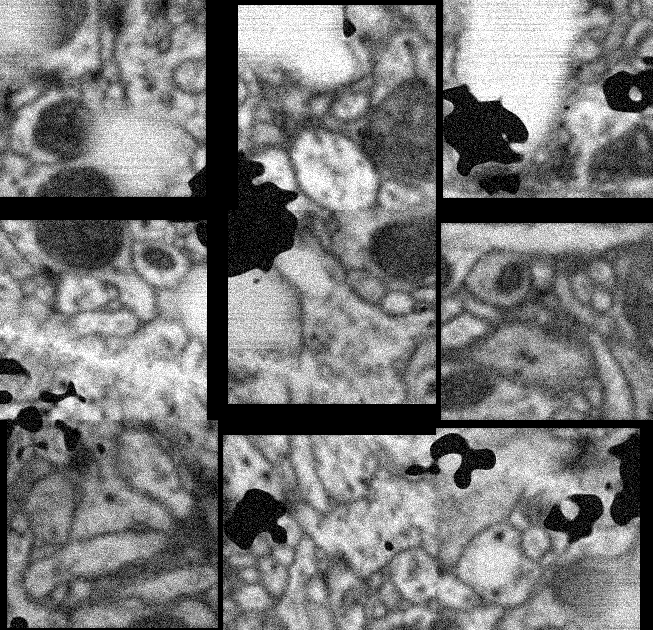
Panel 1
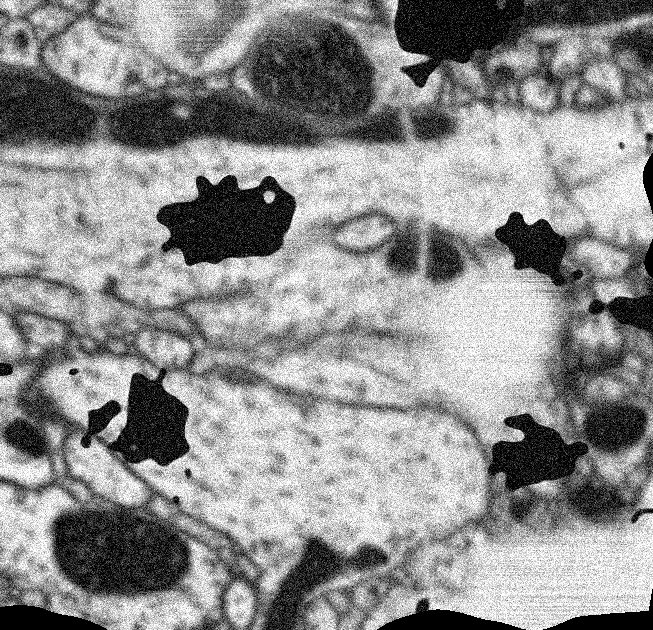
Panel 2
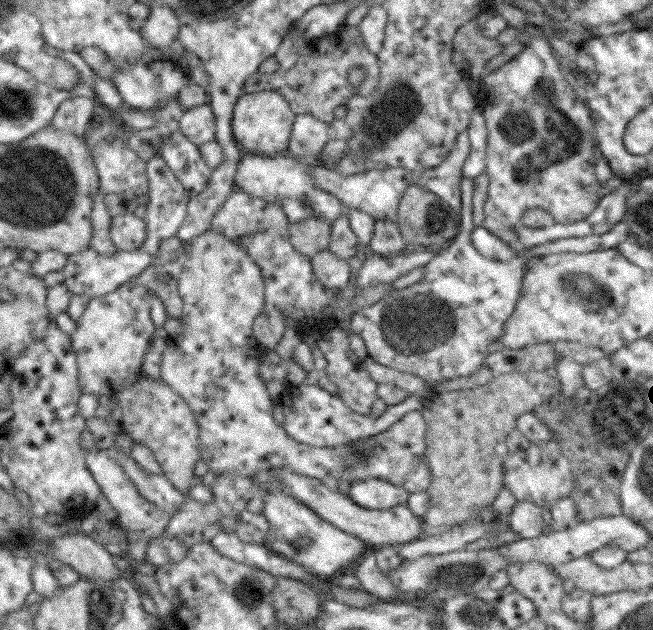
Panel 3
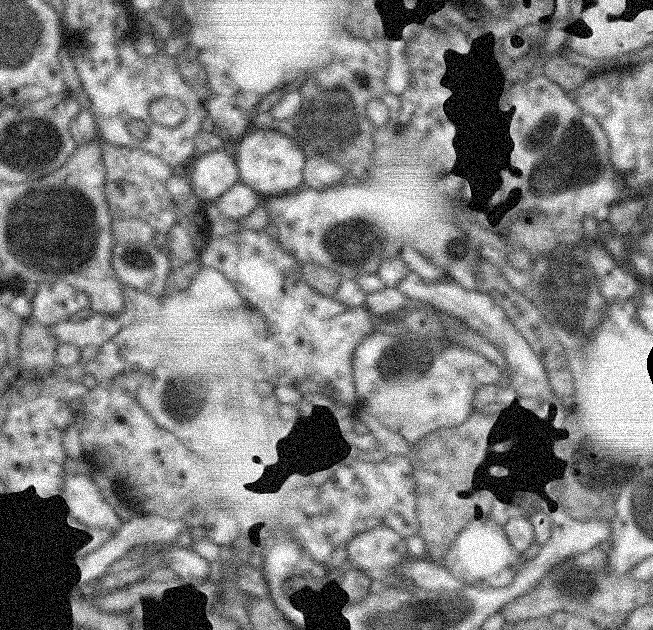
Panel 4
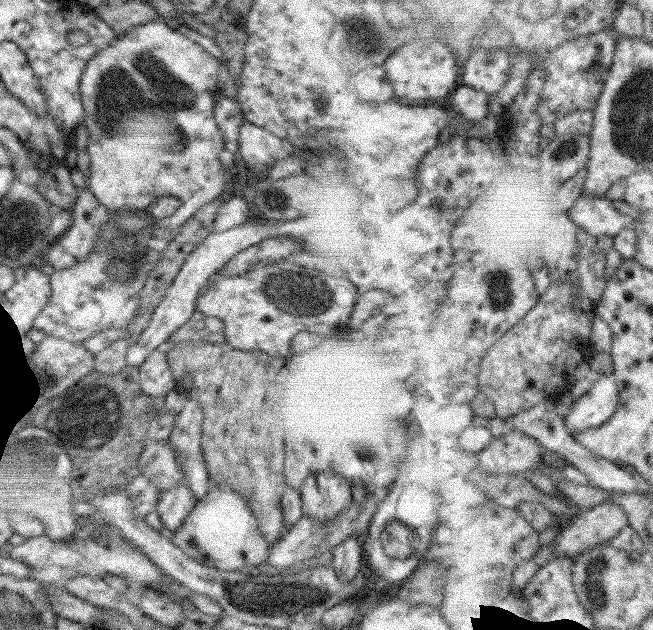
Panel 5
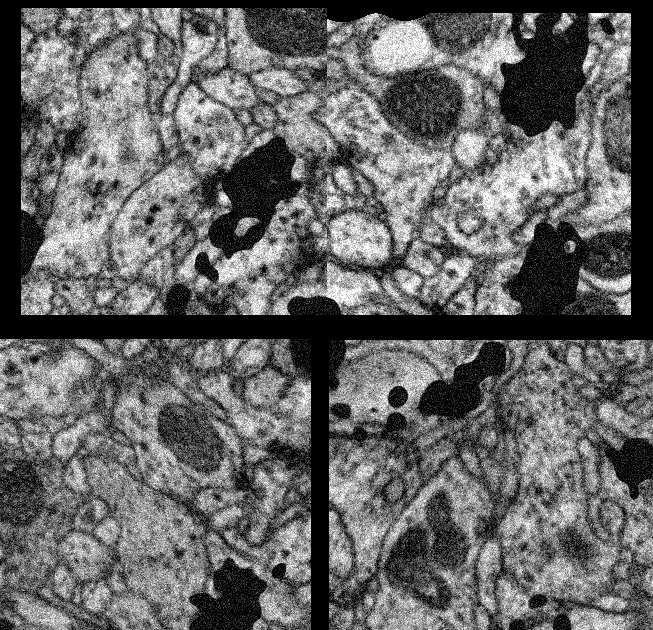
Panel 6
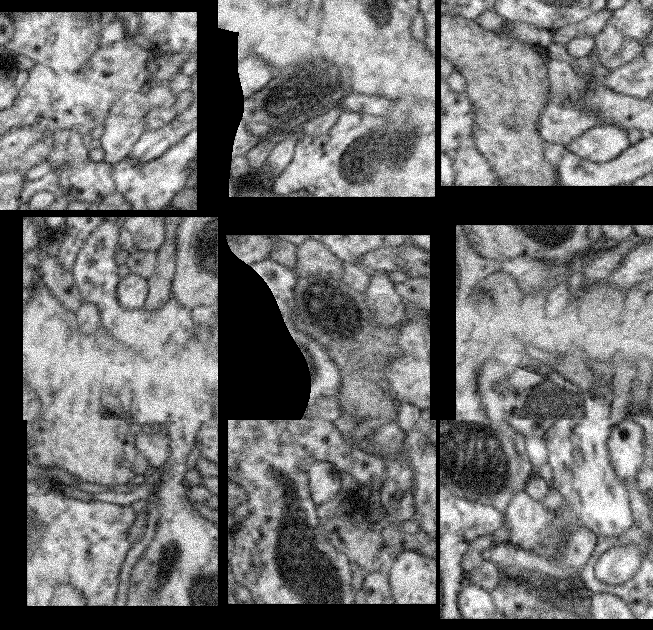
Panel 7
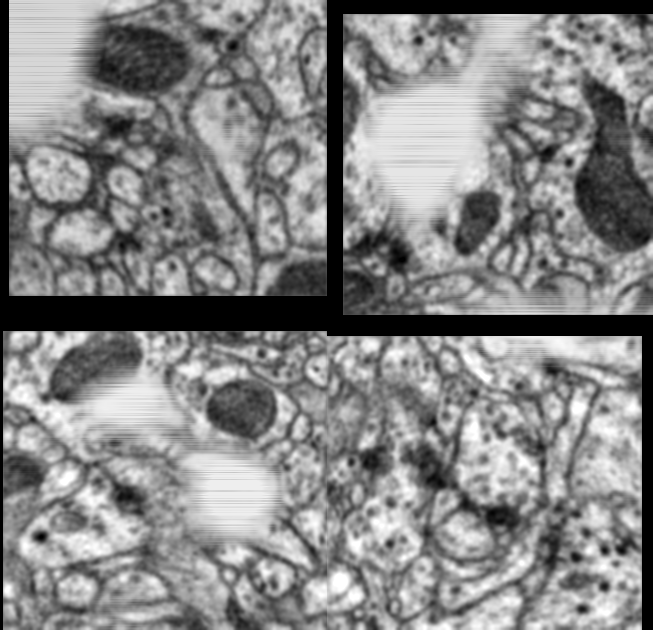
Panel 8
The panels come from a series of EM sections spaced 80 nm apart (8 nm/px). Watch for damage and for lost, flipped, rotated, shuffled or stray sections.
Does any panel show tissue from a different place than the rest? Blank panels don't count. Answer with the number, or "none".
2

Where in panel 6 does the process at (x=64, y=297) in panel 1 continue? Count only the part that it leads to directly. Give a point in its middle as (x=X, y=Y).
(x=279, y=81)

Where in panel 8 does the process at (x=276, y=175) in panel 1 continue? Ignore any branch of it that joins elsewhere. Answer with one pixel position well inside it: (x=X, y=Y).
(x=125, y=184)

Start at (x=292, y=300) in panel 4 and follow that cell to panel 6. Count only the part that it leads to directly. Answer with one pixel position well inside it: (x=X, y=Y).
(x=49, y=77)

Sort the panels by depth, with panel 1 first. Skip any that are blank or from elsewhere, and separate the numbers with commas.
1, 4, 5, 6, 3, 7, 8

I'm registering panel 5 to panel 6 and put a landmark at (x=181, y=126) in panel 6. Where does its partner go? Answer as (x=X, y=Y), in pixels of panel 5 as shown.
(x=545, y=265)

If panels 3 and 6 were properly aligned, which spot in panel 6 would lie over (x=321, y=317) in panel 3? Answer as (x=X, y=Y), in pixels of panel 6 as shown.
(x=283, y=443)

